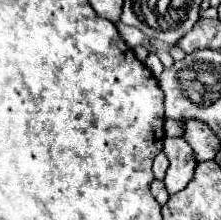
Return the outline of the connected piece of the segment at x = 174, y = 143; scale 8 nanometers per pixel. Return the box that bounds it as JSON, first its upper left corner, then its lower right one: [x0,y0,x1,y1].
[163,138,195,194]

